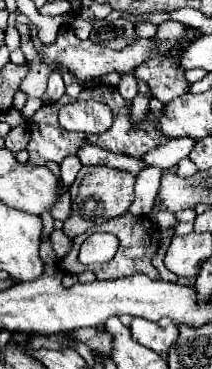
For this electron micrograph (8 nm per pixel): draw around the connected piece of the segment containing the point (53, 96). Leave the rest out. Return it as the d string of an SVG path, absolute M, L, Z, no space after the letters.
M52 72L48 78L48 90L42 96L42 102L58 102L66 94L66 84L58 72Z

